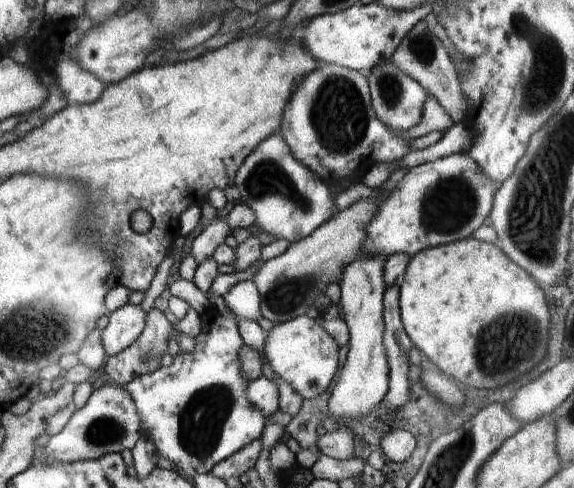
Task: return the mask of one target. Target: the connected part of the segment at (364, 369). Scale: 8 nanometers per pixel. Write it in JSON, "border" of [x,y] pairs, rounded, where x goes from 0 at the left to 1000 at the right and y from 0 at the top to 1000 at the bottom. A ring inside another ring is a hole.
{"border":[[[627,520],[599,553],[592,580],[592,621],[599,633],[599,654],[608,674],[610,711],[603,744],[589,766],[589,785],[582,789],[571,838],[582,855],[603,859],[606,867],[638,855],[659,826],[669,818],[678,795],[678,752],[672,715],[669,715],[667,609],[672,592],[669,580],[669,523]]]}

